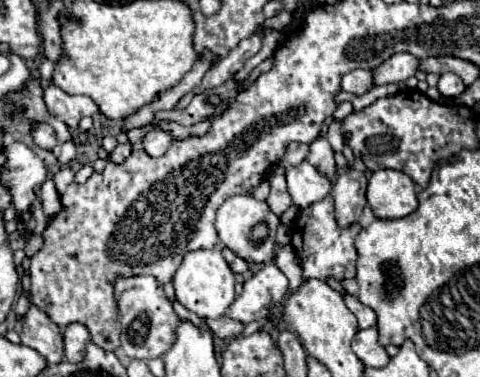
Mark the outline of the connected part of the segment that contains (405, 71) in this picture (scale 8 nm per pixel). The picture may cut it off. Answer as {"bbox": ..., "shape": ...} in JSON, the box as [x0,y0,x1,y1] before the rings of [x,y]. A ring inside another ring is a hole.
{"bbox":[374,53,422,85],"shape":[[[394,53],[386,63],[374,69],[374,83],[376,85],[386,85],[386,83],[400,83],[406,81],[408,77],[416,75],[420,71],[422,59],[412,55],[412,53]]]}

